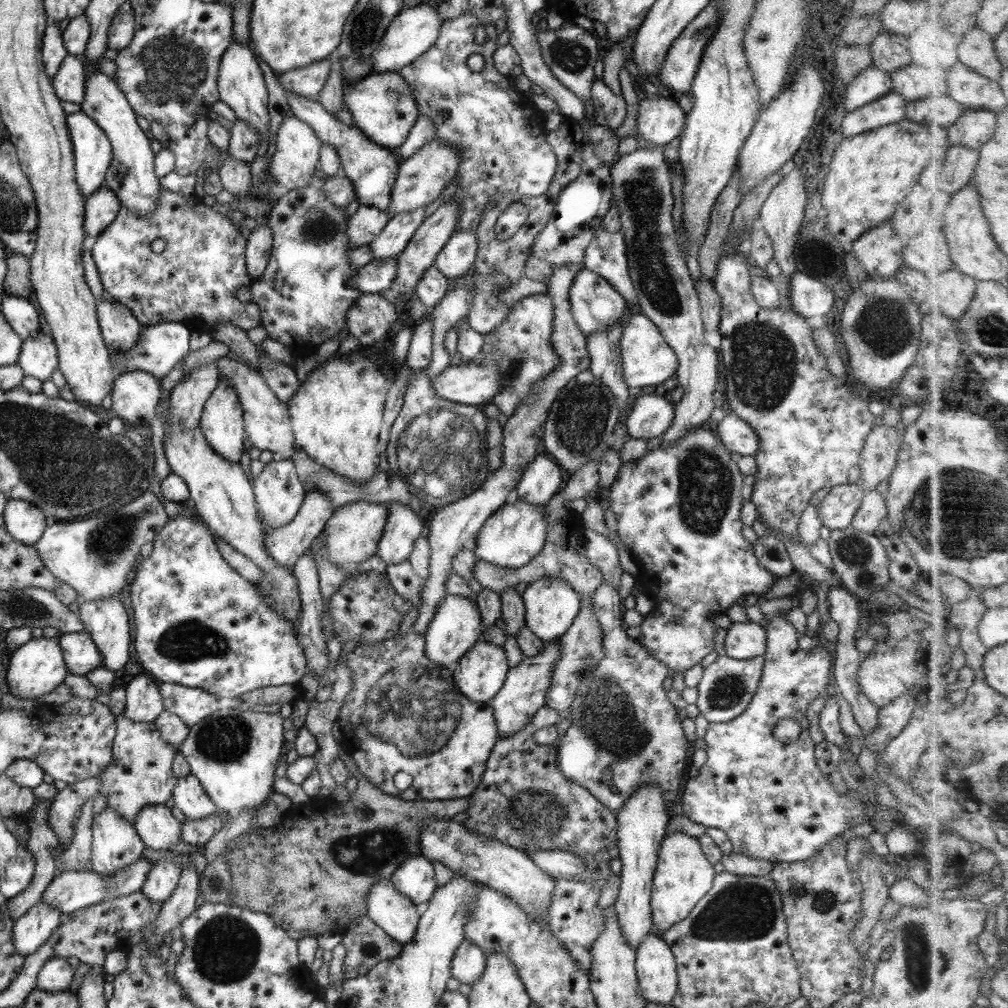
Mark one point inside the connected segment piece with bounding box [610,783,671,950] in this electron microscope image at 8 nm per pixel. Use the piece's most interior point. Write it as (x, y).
(641, 821)

